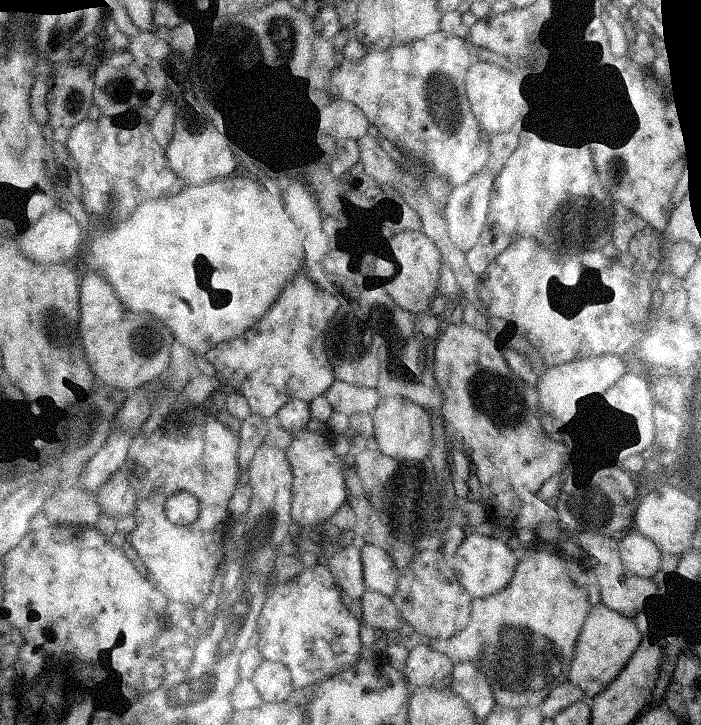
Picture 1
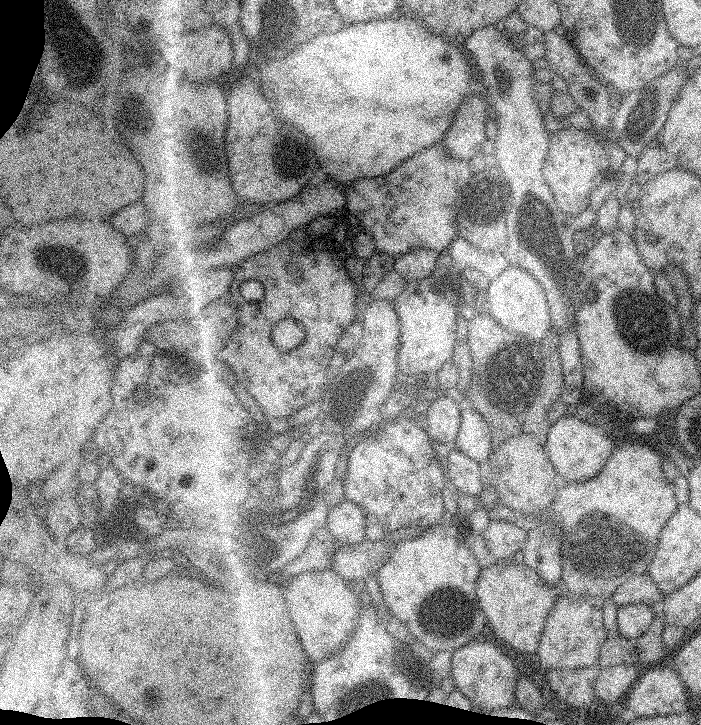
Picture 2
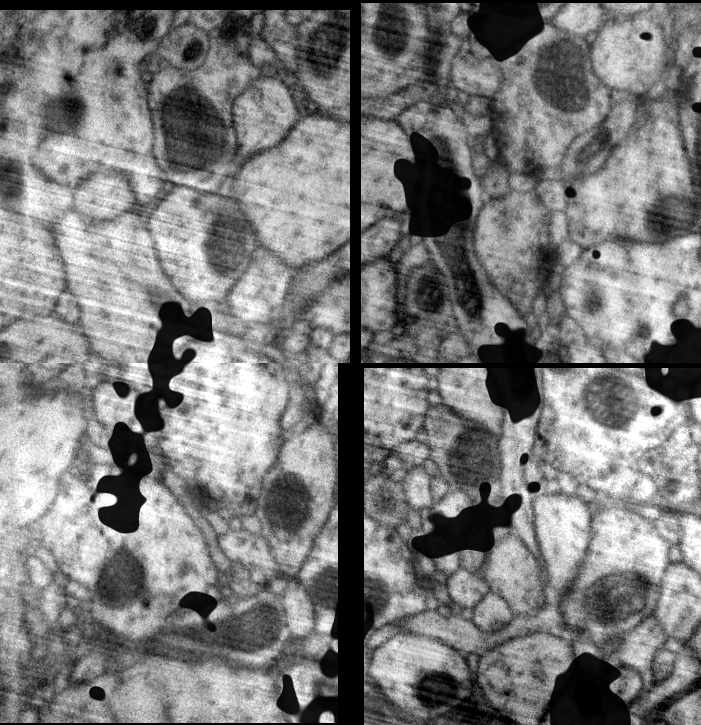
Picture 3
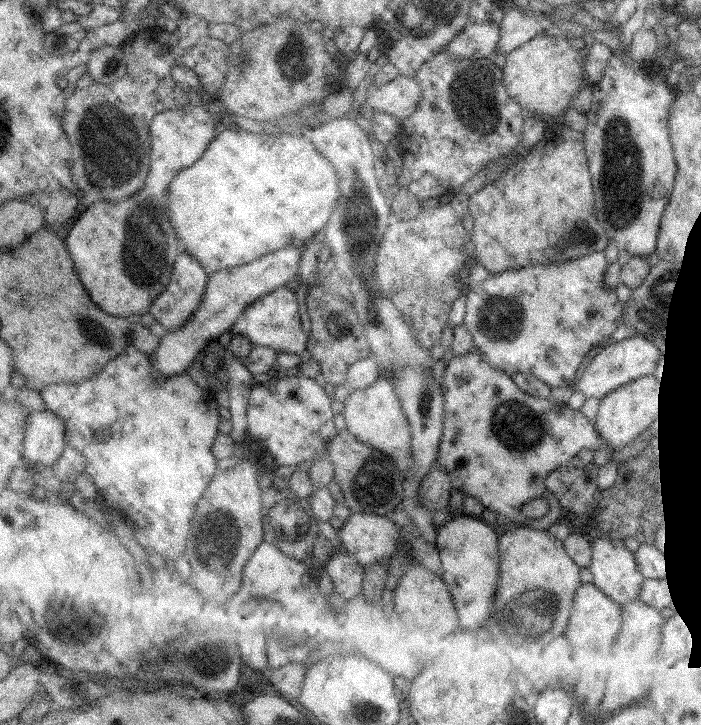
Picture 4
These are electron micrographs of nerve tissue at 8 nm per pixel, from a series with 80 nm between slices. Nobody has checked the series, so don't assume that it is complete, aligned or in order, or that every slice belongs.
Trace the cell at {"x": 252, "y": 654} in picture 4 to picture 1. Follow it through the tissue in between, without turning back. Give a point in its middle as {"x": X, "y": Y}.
{"x": 274, "y": 680}

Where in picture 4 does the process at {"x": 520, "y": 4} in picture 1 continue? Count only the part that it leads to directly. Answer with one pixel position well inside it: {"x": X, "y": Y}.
{"x": 519, "y": 25}

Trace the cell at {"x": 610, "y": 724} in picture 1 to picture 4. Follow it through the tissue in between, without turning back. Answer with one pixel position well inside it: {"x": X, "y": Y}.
{"x": 642, "y": 636}

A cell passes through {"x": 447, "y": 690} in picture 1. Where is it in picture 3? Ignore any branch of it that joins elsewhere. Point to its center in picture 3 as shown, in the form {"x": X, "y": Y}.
{"x": 522, "y": 678}

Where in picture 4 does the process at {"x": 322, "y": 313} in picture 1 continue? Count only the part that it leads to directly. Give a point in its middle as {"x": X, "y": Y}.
{"x": 275, "y": 320}

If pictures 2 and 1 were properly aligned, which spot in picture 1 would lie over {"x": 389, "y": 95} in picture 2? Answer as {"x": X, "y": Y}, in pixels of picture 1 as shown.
{"x": 238, "y": 254}

